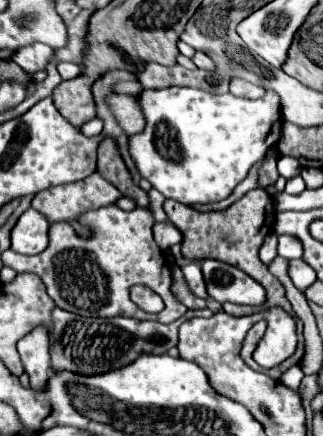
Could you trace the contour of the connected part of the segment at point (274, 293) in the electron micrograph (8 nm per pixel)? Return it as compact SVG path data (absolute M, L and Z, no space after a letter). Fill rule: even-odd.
M253 189L245 197L241 197L237 203L233 203L231 207L227 207L225 211L217 211L217 213L199 213L179 201L169 201L169 199L165 201L163 209L165 209L169 221L173 225L177 225L183 233L183 243L181 243L183 257L187 257L191 261L195 261L195 259L199 261L199 259L207 259L207 257L225 261L229 265L239 267L241 271L245 271L247 275L251 275L257 283L261 283L265 287L267 301L261 307L224 303L223 309L227 313L240 317L257 313L260 309L275 307L275 305L283 307L287 313L293 313L293 309L285 297L285 289L283 289L281 281L277 277L273 277L259 259L259 247L275 223L275 203L273 203L273 197L265 189Z

